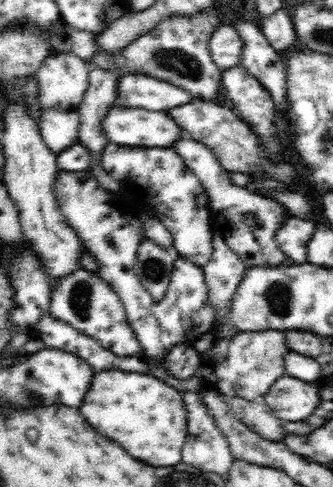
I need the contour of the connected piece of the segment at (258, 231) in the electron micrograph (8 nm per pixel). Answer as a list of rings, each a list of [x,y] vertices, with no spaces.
[[[185,137],[178,140],[174,148],[206,189],[216,234],[224,239],[230,251],[244,262],[247,269],[283,265],[287,257],[279,250],[275,232],[288,210],[283,212],[285,208],[279,202],[254,193],[248,187],[236,185],[230,177],[230,172],[222,166],[214,151],[202,142]]]

